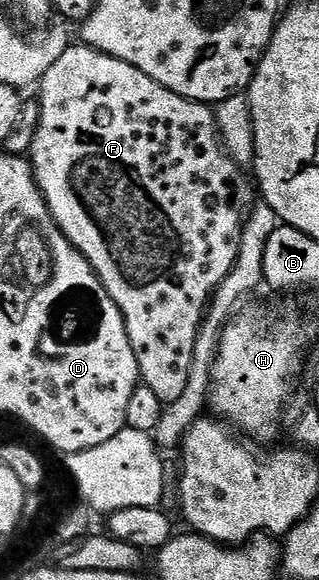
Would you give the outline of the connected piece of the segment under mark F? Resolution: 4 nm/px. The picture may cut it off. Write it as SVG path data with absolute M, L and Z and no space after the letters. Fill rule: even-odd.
M82 42L72 43L43 75L42 88L43 93L38 93L37 96L40 104L40 124L37 126L36 137L33 138L29 153L31 167L35 169L35 181L38 182L41 194L49 206L51 217L57 222L65 238L69 238L71 245L84 256L89 266L93 266L109 298L113 298L113 302L121 310L129 342L137 358L141 383L149 386L149 390L153 390L153 394L161 398L164 406L169 405L181 397L186 382L189 381L189 370L194 360L194 343L197 342L199 327L202 326L204 313L212 302L215 289L230 277L236 262L239 261L243 225L257 200L256 185L252 177L243 173L246 171L223 147L215 113L208 105L181 98L181 94L173 94L173 90L161 86L161 82L153 82L149 74L141 74L137 66L129 66L129 62L121 62L121 58L113 58Z

